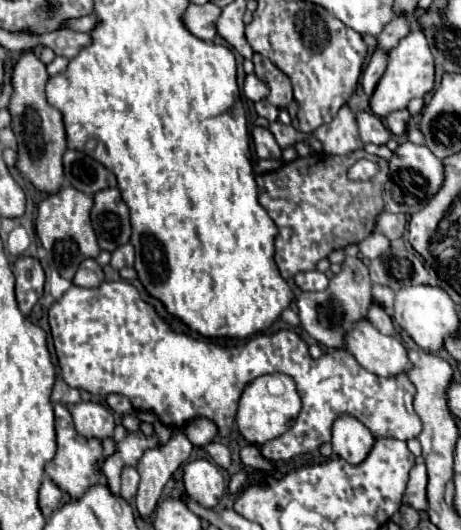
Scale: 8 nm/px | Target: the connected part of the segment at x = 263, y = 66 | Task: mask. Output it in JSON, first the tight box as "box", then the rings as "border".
{"box":[252,53,294,109],"border":[[[254,53],[252,61],[254,61],[254,73],[258,77],[262,77],[262,81],[268,87],[266,101],[278,109],[286,109],[288,103],[294,99],[288,77],[284,77],[284,73],[280,73],[280,69],[276,69],[276,65],[272,65],[272,61],[268,61],[266,57],[262,57],[258,53]]]}

